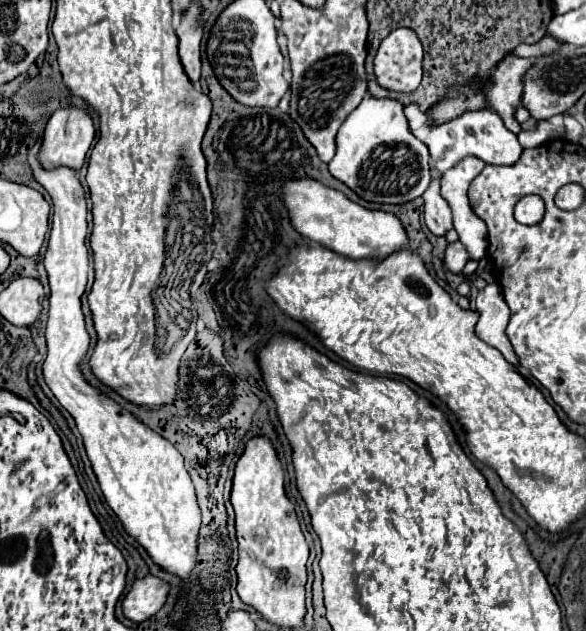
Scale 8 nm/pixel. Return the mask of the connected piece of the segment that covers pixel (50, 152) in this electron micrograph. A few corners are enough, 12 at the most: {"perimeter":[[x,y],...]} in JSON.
{"perimeter":[[80,107],[46,123],[42,165],[80,171],[96,137]]}

